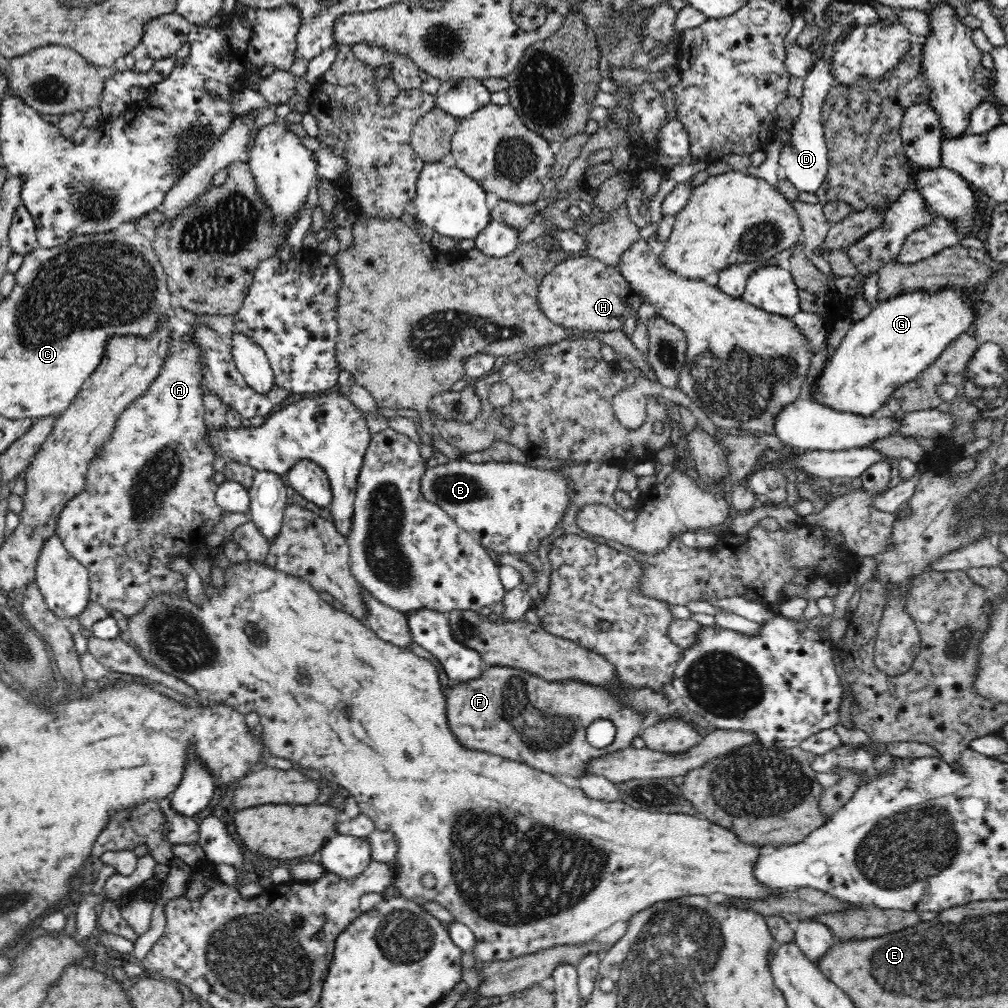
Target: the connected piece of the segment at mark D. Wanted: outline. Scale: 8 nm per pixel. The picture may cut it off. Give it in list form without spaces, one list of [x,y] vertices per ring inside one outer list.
[[[822,58],[816,62],[810,72],[804,77],[803,94],[799,99],[802,112],[798,116],[798,122],[788,129],[790,142],[784,143],[780,151],[780,173],[792,182],[800,191],[815,193],[819,186],[826,180],[830,160],[828,159],[827,141],[823,128],[823,106],[830,89],[834,85],[831,73],[831,58]]]

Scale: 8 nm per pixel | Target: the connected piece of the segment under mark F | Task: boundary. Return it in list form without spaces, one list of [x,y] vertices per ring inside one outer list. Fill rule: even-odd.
[[[486,666],[476,680],[456,683],[446,697],[448,726],[464,748],[518,760],[556,776],[570,775],[578,778],[586,775],[588,761],[630,747],[632,741],[651,722],[648,720],[651,713],[636,713],[624,705],[621,702],[621,692],[617,690],[592,686],[580,680],[548,682],[530,672],[509,666]],[[598,719],[610,720],[616,725],[614,742],[604,748],[590,746],[585,737],[587,726]]]

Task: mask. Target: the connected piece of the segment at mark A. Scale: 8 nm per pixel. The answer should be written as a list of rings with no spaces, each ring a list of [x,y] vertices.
[[[190,332],[180,336],[180,338],[171,335],[171,341],[178,342],[178,350],[168,353],[167,359],[163,362],[163,367],[159,370],[160,374],[156,380],[152,382],[152,385],[148,387],[148,390],[143,395],[140,395],[138,399],[124,409],[124,412],[116,422],[112,436],[108,436],[108,442],[102,444],[98,448],[96,456],[92,458],[84,490],[73,497],[72,500],[69,500],[59,514],[57,530],[55,532],[62,539],[63,545],[68,549],[68,552],[88,569],[91,589],[90,601],[97,602],[110,614],[112,612],[122,613],[129,619],[136,614],[140,614],[142,608],[148,604],[148,599],[152,597],[162,596],[162,594],[169,594],[169,596],[172,596],[172,594],[184,596],[186,594],[187,585],[184,576],[168,570],[166,564],[172,556],[184,557],[190,563],[198,560],[200,556],[207,558],[208,545],[205,540],[211,534],[220,515],[226,513],[215,501],[215,492],[219,485],[214,481],[215,472],[212,469],[212,462],[214,462],[217,454],[215,454],[207,441],[208,427],[205,423],[205,406],[203,405],[202,396],[202,386],[205,384],[202,372],[204,351],[200,351],[198,343],[194,343],[194,339],[190,337]]]

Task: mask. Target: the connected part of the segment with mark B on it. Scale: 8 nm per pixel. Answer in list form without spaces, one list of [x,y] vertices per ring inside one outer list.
[[[467,458],[447,460],[441,465],[427,467],[420,483],[420,492],[426,500],[438,504],[460,528],[473,535],[493,555],[531,553],[544,539],[550,540],[556,525],[567,511],[568,491],[571,491],[571,484],[559,470],[545,470],[517,462],[474,463],[468,462]]]

